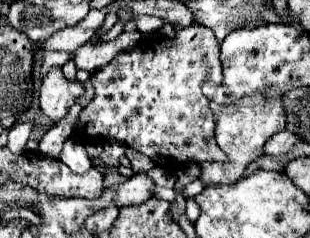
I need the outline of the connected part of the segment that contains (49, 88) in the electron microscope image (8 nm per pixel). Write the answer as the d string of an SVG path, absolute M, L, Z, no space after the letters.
M52 67L40 83L40 93L38 93L40 109L52 121L60 121L62 117L66 117L68 109L82 93L84 87L78 81L68 81L66 77L62 77L60 67Z

